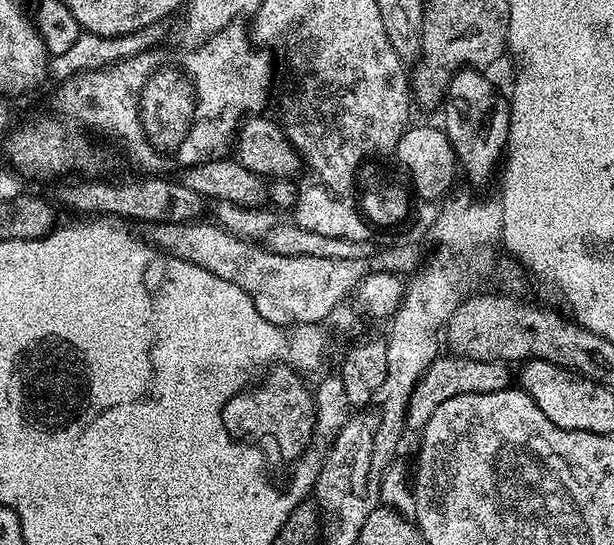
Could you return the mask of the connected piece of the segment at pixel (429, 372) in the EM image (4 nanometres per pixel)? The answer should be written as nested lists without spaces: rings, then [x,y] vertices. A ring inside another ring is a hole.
[[[455,354],[437,356],[434,363],[426,370],[426,374],[422,374],[418,386],[412,391],[408,403],[407,427],[424,429],[430,414],[434,414],[434,410],[438,410],[438,406],[442,406],[446,398],[454,398],[458,394],[490,394],[513,387],[514,372],[508,368],[511,367],[502,360],[475,360]]]

